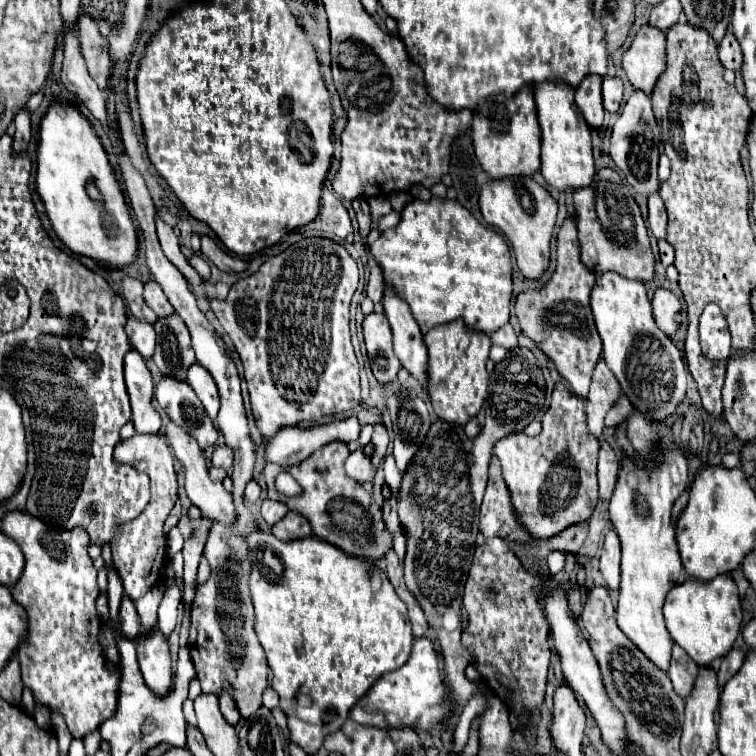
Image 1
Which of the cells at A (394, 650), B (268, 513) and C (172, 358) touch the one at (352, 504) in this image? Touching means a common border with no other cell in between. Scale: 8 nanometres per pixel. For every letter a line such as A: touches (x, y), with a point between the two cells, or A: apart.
A: touches (343, 550)
B: touches (279, 501)
C: apart

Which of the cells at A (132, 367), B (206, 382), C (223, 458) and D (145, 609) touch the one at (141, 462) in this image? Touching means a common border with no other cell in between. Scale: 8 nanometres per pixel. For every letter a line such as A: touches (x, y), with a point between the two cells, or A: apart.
A: touches (146, 434)
B: apart
C: apart
D: touches (146, 591)

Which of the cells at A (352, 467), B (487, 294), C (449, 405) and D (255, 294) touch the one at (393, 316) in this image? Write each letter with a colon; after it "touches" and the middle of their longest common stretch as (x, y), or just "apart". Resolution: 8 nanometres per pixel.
A: apart
B: touches (407, 304)
C: touches (426, 362)
D: apart

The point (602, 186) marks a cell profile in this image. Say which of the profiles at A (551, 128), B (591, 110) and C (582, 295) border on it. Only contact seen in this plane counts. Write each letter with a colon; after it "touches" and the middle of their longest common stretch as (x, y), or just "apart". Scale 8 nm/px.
A: touches (590, 184)
B: apart
C: touches (579, 248)

